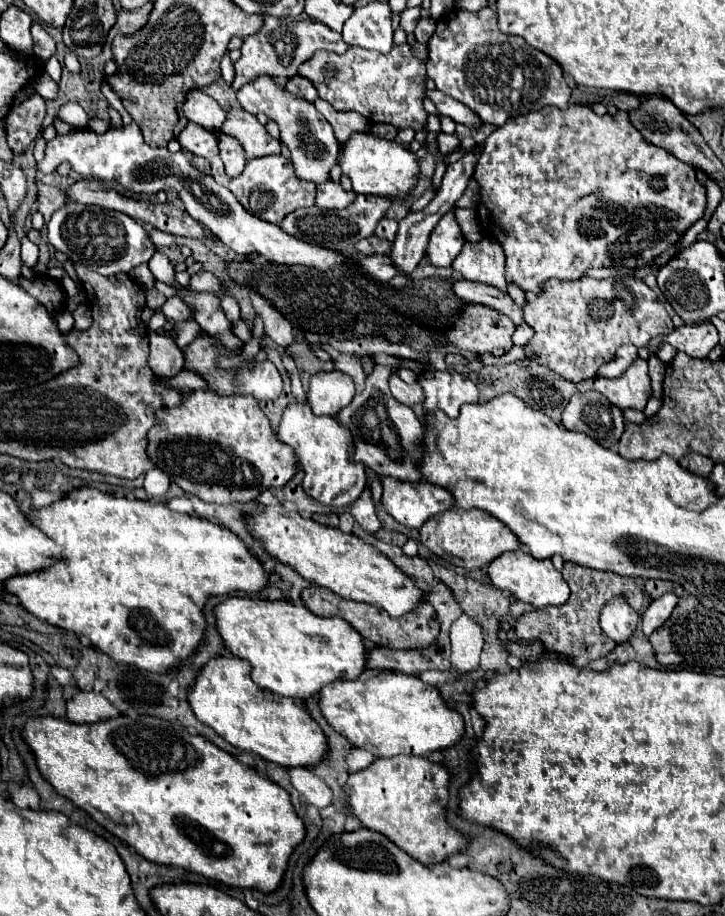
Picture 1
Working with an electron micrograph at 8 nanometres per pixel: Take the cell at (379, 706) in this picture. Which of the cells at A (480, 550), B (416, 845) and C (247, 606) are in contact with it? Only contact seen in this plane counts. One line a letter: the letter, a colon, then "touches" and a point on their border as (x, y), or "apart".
A: apart
B: touches (398, 755)
C: touches (338, 679)

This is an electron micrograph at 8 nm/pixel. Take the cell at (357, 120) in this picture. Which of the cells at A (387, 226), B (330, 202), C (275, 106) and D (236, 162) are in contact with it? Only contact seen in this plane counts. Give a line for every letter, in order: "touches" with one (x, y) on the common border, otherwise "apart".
A: apart
B: apart
C: touches (327, 121)
D: apart

